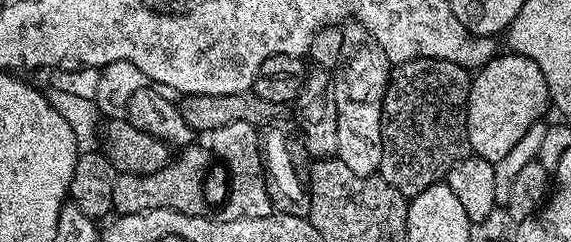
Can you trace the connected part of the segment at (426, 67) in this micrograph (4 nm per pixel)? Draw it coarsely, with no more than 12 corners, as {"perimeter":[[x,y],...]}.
{"perimeter":[[390,70],[378,174],[407,199],[468,156],[472,78]]}

